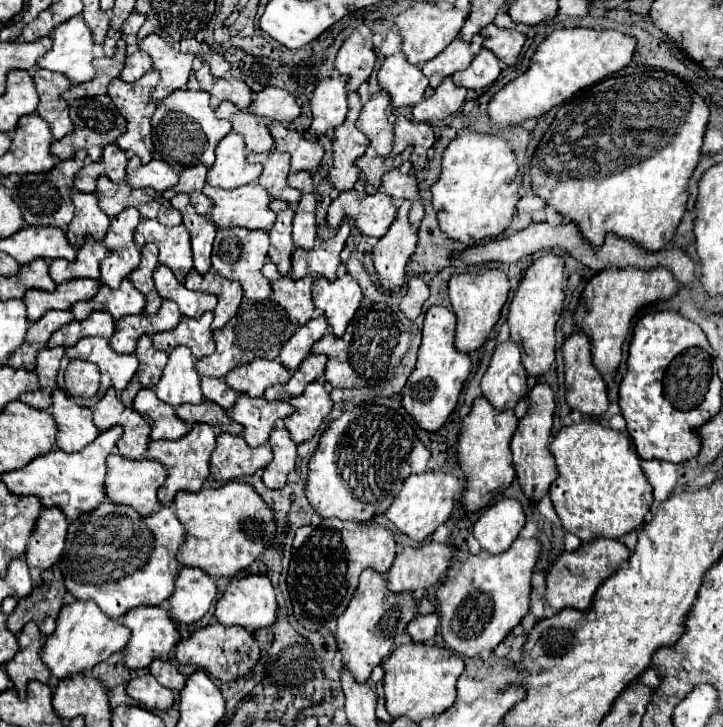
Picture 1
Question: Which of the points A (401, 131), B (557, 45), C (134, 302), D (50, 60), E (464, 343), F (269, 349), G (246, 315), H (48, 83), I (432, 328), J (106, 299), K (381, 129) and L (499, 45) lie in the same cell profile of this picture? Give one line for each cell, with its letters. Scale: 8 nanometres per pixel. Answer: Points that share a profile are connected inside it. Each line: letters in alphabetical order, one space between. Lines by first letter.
A
B
C J
D
E
F G
H
I
K
L

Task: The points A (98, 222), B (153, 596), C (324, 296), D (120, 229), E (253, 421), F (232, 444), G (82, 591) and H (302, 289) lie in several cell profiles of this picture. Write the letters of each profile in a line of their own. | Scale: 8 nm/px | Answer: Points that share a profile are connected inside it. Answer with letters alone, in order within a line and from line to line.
A
B G
C
D
E
F
H

